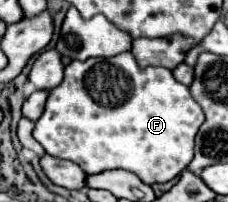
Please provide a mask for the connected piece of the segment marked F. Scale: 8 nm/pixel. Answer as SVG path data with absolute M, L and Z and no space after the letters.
M123 52L123 54L113 56L113 58L89 58L89 60L85 60L85 62L73 60L73 62L65 68L65 78L63 78L63 82L49 92L45 112L43 112L43 116L37 120L35 130L33 130L33 136L35 136L35 140L45 148L45 152L47 152L49 156L55 156L55 158L59 158L59 160L75 162L75 164L79 164L87 174L99 174L99 172L105 172L105 170L123 168L123 170L129 170L129 172L137 174L145 184L151 186L151 184L157 184L157 182L163 184L163 182L173 180L175 176L179 176L179 174L189 166L189 162L193 160L195 134L199 132L199 126L203 124L203 120L205 120L205 116L203 116L201 106L193 100L189 88L183 86L181 82L177 82L177 80L173 78L173 72L171 72L171 70L167 70L167 68L155 68L155 66L139 68L137 60L133 60L133 54L131 54L131 52Z

